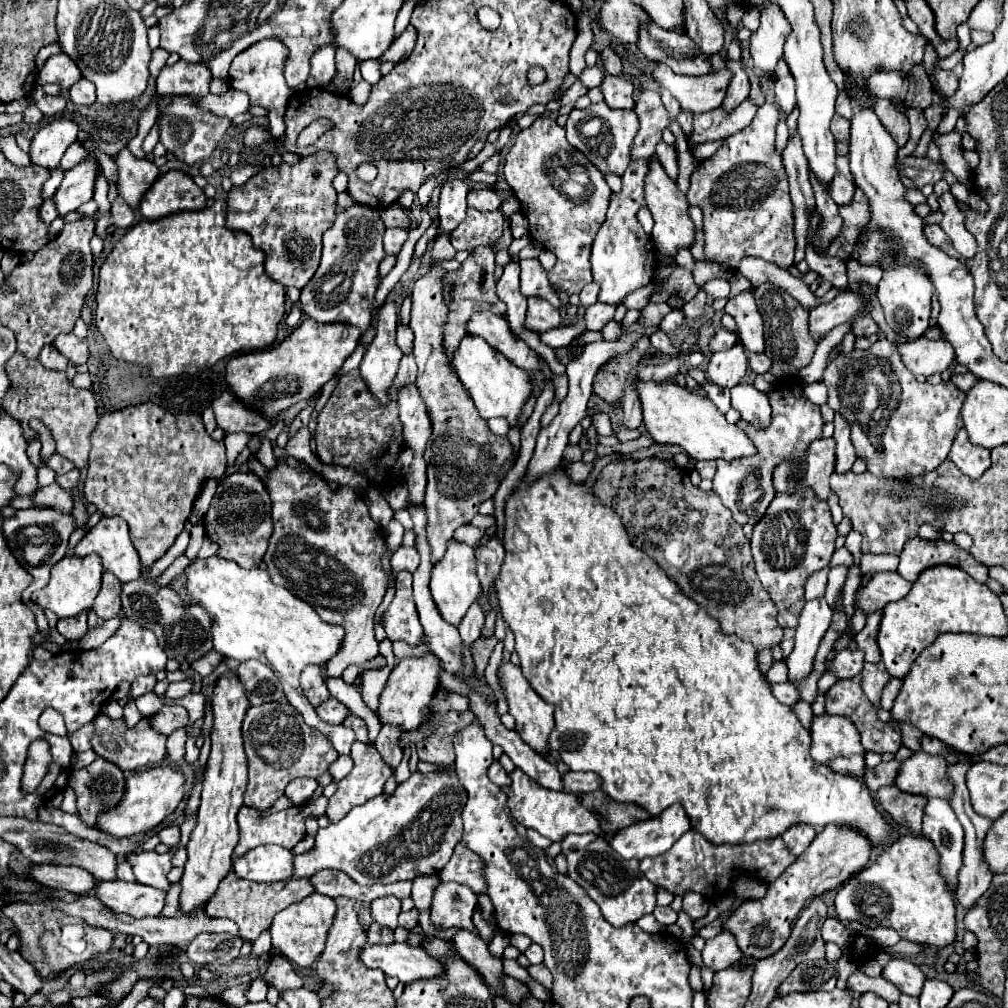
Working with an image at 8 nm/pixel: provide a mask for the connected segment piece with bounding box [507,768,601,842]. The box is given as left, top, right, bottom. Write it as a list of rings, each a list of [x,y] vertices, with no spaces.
[[[515,768],[515,772],[511,772],[509,776],[511,776],[513,784],[509,786],[509,792],[507,792],[507,796],[509,796],[507,806],[511,810],[511,816],[519,824],[537,830],[541,836],[547,836],[553,842],[559,842],[563,836],[567,836],[571,832],[573,834],[587,834],[587,832],[601,834],[599,822],[595,820],[595,816],[589,810],[585,810],[581,804],[577,804],[577,796],[573,796],[571,792],[555,792],[555,790],[543,788],[543,786],[535,784],[535,780],[531,780],[519,768]]]

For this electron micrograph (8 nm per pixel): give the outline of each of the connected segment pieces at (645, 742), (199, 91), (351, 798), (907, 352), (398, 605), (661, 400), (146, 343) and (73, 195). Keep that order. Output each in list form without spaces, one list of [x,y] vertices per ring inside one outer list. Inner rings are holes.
[[[559,468],[547,472],[545,476],[541,476],[541,478],[539,478],[537,482],[533,482],[533,484],[525,484],[525,482],[521,480],[519,486],[515,488],[515,492],[513,492],[511,498],[517,498],[517,502],[515,502],[515,504],[513,504],[513,502],[507,502],[507,506],[505,506],[505,552],[507,552],[507,554],[505,554],[505,562],[503,562],[501,574],[499,574],[499,578],[495,580],[497,600],[499,600],[499,608],[501,608],[501,616],[503,616],[503,620],[507,622],[507,626],[509,626],[509,628],[513,630],[513,634],[515,634],[515,650],[517,650],[519,660],[521,660],[519,666],[521,666],[523,676],[529,680],[531,688],[533,688],[545,702],[549,702],[549,704],[555,706],[555,728],[553,728],[551,734],[549,734],[549,744],[559,752],[559,758],[569,766],[569,770],[591,770],[591,772],[599,774],[599,776],[601,776],[601,790],[603,790],[603,792],[607,792],[607,794],[609,794],[613,800],[617,800],[617,802],[633,802],[633,804],[639,804],[639,806],[645,808],[651,816],[659,816],[665,808],[669,808],[671,804],[677,804],[677,802],[679,802],[679,804],[685,808],[685,812],[687,812],[687,816],[689,816],[689,820],[691,820],[691,830],[701,832],[711,844],[751,844],[751,842],[765,840],[765,838],[777,838],[777,836],[781,836],[785,830],[789,830],[791,826],[797,826],[797,824],[811,824],[811,826],[815,826],[815,828],[825,828],[827,824],[835,824],[835,826],[847,826],[847,828],[853,828],[855,832],[863,834],[863,836],[871,842],[873,848],[881,848],[881,850],[883,850],[883,848],[887,846],[887,838],[889,838],[893,832],[897,832],[901,826],[895,824],[893,820],[885,820],[885,816],[883,816],[883,814],[879,812],[879,808],[875,806],[875,802],[873,802],[873,798],[871,798],[871,794],[869,794],[869,788],[867,788],[863,782],[855,780],[855,776],[851,776],[851,774],[837,774],[837,772],[833,772],[829,766],[825,766],[825,764],[817,764],[817,762],[811,760],[811,756],[809,756],[809,752],[807,752],[807,748],[809,748],[809,736],[807,736],[807,730],[805,730],[803,724],[797,720],[797,716],[791,712],[791,708],[785,706],[785,704],[779,704],[779,700],[775,700],[775,696],[771,694],[765,676],[763,676],[763,674],[759,672],[759,668],[757,668],[757,662],[755,662],[755,654],[757,654],[757,650],[753,648],[753,644],[743,642],[743,640],[739,640],[737,636],[727,636],[727,634],[723,634],[715,618],[709,618],[709,616],[705,616],[705,612],[699,612],[699,606],[697,606],[693,600],[687,600],[687,596],[683,596],[683,592],[679,592],[679,588],[675,588],[675,584],[673,584],[671,580],[667,580],[667,576],[663,576],[663,572],[659,572],[659,568],[657,568],[657,564],[655,564],[653,560],[647,560],[647,556],[643,556],[643,552],[639,552],[635,546],[631,546],[631,542],[629,542],[629,538],[627,538],[627,532],[625,532],[625,528],[623,528],[619,516],[617,516],[611,508],[601,506],[599,502],[595,502],[591,490],[573,484],[567,476],[563,476],[563,472],[559,472]]]
[[[179,60],[173,66],[165,66],[157,78],[157,92],[159,94],[195,94],[205,96],[209,94],[209,80],[211,72],[203,68],[203,64],[187,64]]]
[[[355,742],[351,748],[355,762],[353,770],[337,784],[337,792],[329,798],[325,816],[329,822],[339,822],[355,804],[363,804],[383,792],[385,780],[391,776],[391,766],[383,762],[373,746]]]
[[[945,334],[939,340],[929,340],[925,336],[909,340],[899,344],[901,362],[911,374],[923,374],[931,376],[935,372],[945,372],[951,360],[955,358],[955,352],[947,340],[943,340]]]
[[[399,572],[395,588],[395,598],[383,612],[381,624],[389,640],[403,640],[409,646],[417,646],[423,640],[423,628],[419,624],[419,616],[415,612],[415,602],[411,596],[411,572]]]
[[[639,380],[637,392],[643,408],[643,426],[655,442],[677,444],[697,460],[735,460],[755,454],[755,446],[747,438],[747,434],[729,424],[709,398],[693,394],[687,388],[669,382]]]
[[[169,170],[169,172],[161,174],[153,182],[153,186],[149,188],[147,196],[141,200],[141,214],[147,220],[141,220],[139,224],[135,224],[117,242],[115,248],[113,248],[113,252],[107,256],[107,260],[101,266],[99,288],[97,288],[97,314],[95,314],[95,324],[97,324],[99,332],[105,336],[105,342],[111,348],[111,352],[113,352],[115,358],[125,360],[125,362],[135,362],[139,366],[147,366],[149,372],[151,372],[151,376],[155,376],[155,378],[177,376],[177,374],[187,374],[187,372],[199,372],[199,370],[211,368],[217,360],[221,360],[225,356],[231,356],[231,354],[237,354],[237,352],[249,352],[249,350],[269,348],[275,342],[275,338],[277,338],[277,326],[279,326],[279,322],[281,322],[281,318],[285,314],[285,286],[279,284],[279,282],[275,282],[275,280],[271,280],[267,276],[267,272],[263,268],[265,254],[251,244],[251,236],[247,232],[227,230],[227,226],[223,224],[223,216],[227,212],[227,202],[225,200],[215,200],[211,206],[205,208],[206,206],[207,198],[205,198],[203,190],[197,188],[197,184],[191,180],[191,176],[187,176],[181,170]]]
[[[91,154],[89,160],[85,160],[79,166],[65,172],[61,186],[57,188],[57,192],[53,196],[59,216],[73,212],[77,206],[81,206],[83,202],[89,202],[93,198],[95,170],[97,170],[97,158]]]

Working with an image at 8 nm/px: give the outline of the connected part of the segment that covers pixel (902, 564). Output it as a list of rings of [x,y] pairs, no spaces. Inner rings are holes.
[[[919,536],[909,538],[905,542],[903,552],[899,554],[897,574],[903,576],[905,580],[913,582],[913,580],[917,580],[917,576],[923,568],[929,568],[935,564],[953,564],[953,566],[963,568],[977,582],[987,580],[987,566],[975,562],[975,558],[967,550],[955,546],[953,542],[945,542],[941,538],[923,540]]]

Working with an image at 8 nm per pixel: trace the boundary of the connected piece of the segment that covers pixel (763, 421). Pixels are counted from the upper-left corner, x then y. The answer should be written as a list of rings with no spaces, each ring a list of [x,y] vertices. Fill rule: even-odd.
[[[737,384],[731,388],[731,406],[741,414],[743,420],[757,428],[765,428],[771,420],[771,406],[767,396],[751,384]]]

